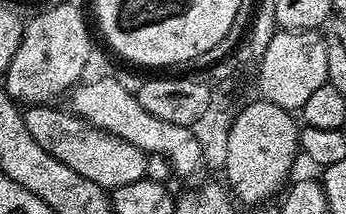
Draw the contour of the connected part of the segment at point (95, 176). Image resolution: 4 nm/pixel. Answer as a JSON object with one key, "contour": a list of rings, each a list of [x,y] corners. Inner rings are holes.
{"contour":[[[31,105],[26,108],[25,118],[29,133],[33,133],[41,149],[69,165],[69,169],[81,173],[81,177],[89,177],[89,181],[105,189],[129,185],[145,177],[147,155],[144,151],[113,133],[97,129],[68,110],[58,111],[55,105]]]}

